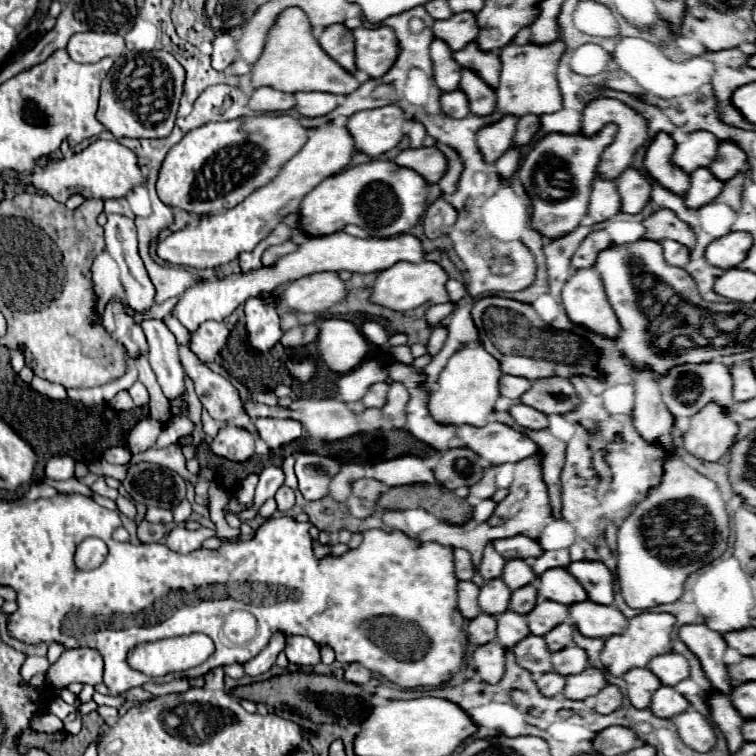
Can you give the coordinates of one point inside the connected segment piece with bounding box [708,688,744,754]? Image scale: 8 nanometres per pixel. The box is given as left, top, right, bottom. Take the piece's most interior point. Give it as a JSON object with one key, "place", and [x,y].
{"place":[729,721]}

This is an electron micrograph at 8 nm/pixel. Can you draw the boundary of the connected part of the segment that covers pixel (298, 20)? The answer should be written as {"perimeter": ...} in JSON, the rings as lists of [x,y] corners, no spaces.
{"perimeter":[[[286,8],[276,16],[276,24],[268,30],[268,40],[260,60],[252,66],[252,86],[272,86],[282,92],[330,92],[330,94],[350,94],[360,82],[350,72],[344,72],[336,60],[328,60],[328,54],[320,48],[312,34],[310,20],[302,8]]]}

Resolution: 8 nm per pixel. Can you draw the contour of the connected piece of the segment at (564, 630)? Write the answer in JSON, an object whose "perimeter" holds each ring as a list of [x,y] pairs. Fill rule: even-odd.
{"perimeter":[[[560,624],[556,626],[552,632],[548,632],[544,636],[550,652],[556,652],[560,648],[566,648],[566,646],[572,646],[572,626],[570,624]]]}

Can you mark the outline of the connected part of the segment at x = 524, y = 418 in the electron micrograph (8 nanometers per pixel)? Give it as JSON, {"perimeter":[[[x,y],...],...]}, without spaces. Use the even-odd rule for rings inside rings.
{"perimeter":[[[520,402],[510,408],[510,416],[512,416],[520,426],[524,426],[524,428],[540,430],[540,428],[546,428],[546,426],[548,426],[546,414],[534,410],[534,408],[526,406],[526,404],[520,404]]]}

